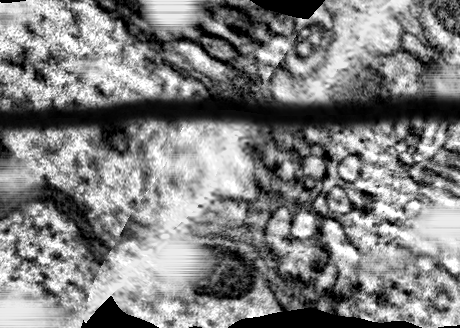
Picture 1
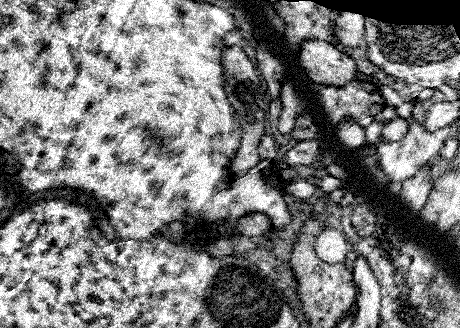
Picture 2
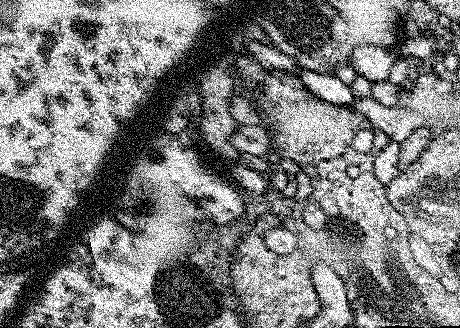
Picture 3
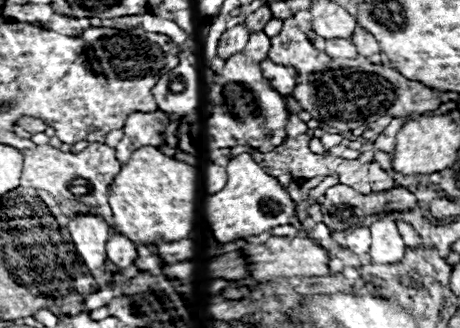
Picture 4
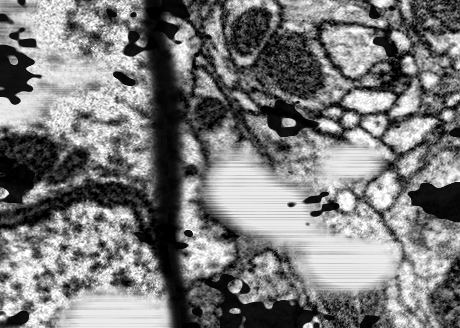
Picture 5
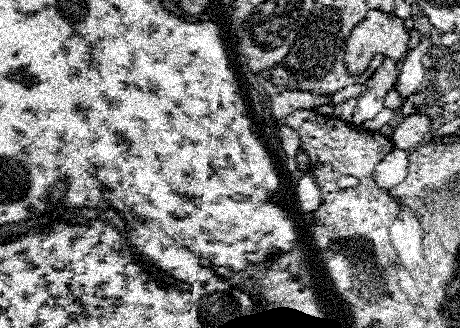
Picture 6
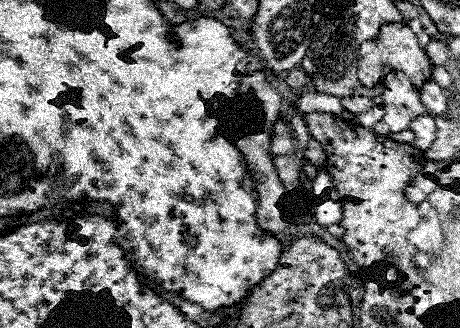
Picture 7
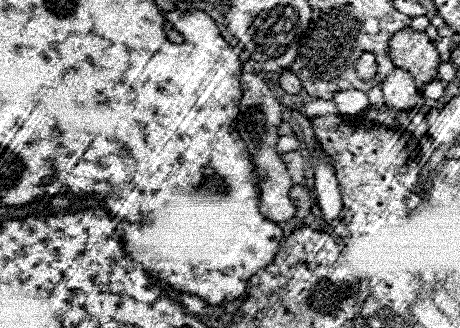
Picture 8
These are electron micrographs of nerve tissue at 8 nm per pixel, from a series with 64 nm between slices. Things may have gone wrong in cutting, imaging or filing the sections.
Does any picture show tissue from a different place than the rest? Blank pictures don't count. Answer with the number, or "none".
4

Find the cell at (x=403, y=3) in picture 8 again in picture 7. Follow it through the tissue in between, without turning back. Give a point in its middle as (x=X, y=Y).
(x=410, y=12)

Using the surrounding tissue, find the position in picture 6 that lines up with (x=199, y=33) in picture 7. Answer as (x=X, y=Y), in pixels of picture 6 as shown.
(x=205, y=37)

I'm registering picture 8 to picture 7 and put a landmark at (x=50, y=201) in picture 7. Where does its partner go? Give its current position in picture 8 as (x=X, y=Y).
(x=42, y=192)

